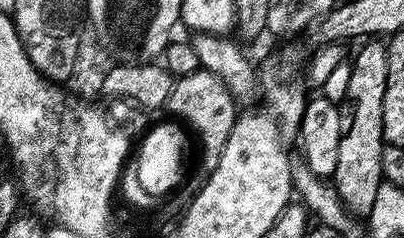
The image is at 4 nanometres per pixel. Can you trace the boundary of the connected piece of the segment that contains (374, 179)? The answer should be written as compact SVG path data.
M371 38L359 48L355 60L350 61L349 87L339 105L341 114L341 143L337 153L337 170L333 183L341 202L356 218L370 217L373 202L377 202L377 190L385 182L383 175L383 107L385 106L385 82L387 81L387 46L382 39Z

